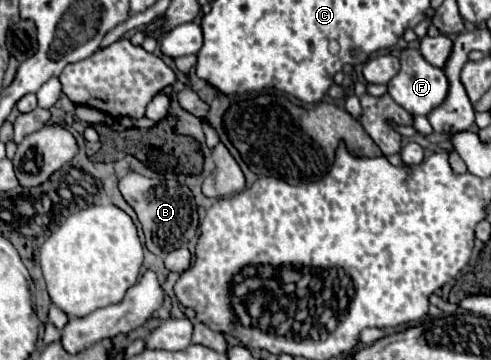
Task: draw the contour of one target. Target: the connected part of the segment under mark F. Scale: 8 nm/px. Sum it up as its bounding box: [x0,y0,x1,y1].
[388,48,448,116]

